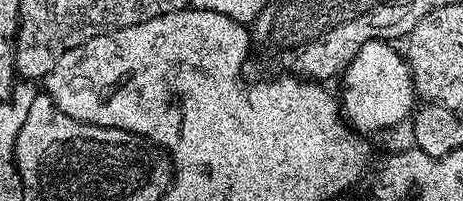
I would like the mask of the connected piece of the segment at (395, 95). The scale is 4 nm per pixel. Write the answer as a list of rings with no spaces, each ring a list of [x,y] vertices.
[[[371,39],[361,45],[353,61],[341,76],[343,95],[341,110],[348,123],[360,133],[383,131],[399,122],[410,120],[417,107],[414,81],[406,58],[394,51],[390,42]]]

